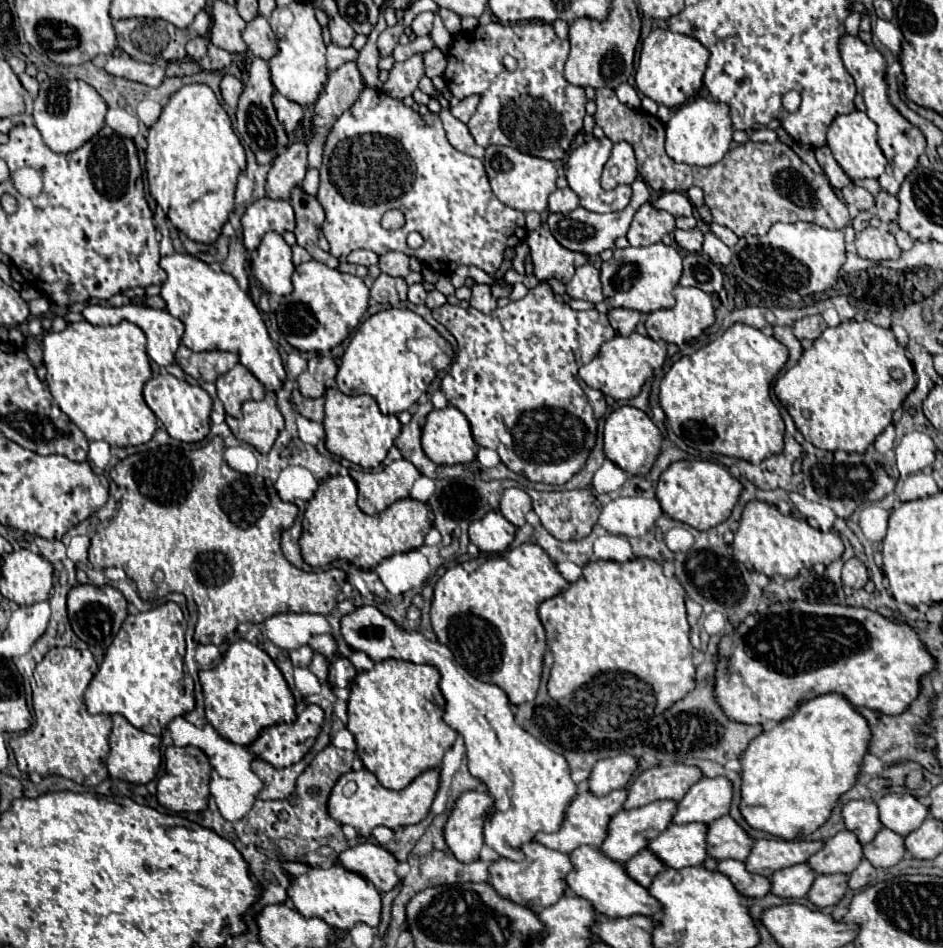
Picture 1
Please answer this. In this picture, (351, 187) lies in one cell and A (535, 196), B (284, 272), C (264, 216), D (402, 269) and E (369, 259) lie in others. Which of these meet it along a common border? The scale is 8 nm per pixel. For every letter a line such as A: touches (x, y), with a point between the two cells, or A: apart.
A: touches (494, 193)
B: apart
C: apart
D: touches (396, 250)
E: touches (364, 248)

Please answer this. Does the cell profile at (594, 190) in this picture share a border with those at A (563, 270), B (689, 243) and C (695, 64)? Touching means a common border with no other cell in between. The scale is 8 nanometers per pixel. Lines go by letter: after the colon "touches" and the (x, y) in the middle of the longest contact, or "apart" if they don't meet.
A: apart
B: apart
C: apart

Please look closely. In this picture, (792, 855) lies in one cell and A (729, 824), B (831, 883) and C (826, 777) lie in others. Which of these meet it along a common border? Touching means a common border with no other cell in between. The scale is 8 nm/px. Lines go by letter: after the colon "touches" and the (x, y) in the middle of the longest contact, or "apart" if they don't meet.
A: touches (750, 851)
B: apart
C: touches (792, 839)

